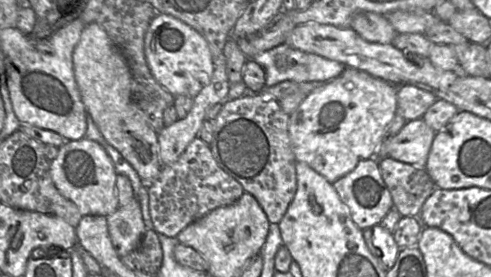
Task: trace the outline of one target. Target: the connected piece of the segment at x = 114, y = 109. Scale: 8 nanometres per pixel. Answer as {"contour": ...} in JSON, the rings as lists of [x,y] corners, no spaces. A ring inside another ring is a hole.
{"contour":[[[86,25],[73,52],[75,80],[86,113],[100,133],[137,172],[143,186],[149,188],[163,167],[159,158],[158,134],[137,106],[132,93],[132,73],[127,60],[98,25]]]}

